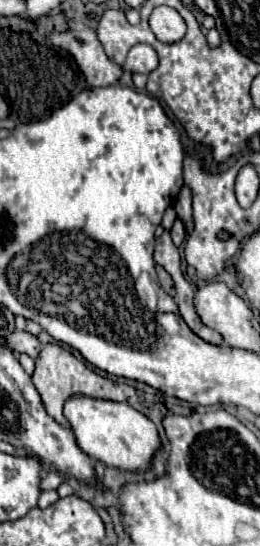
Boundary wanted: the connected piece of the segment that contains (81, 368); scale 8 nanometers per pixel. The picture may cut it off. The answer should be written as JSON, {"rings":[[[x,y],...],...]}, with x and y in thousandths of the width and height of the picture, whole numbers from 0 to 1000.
{"rings":[[[173,632],[165,636],[165,643],[150,647],[150,658],[135,661],[127,701],[173,738],[181,756],[242,782],[265,782],[265,771],[242,760],[242,742],[273,723],[388,727],[388,731],[419,731],[419,734],[488,734],[519,720],[519,712],[481,701],[450,701],[450,698],[373,687],[365,679],[350,679],[319,661],[304,661],[273,643],[242,639],[235,632]]]}

